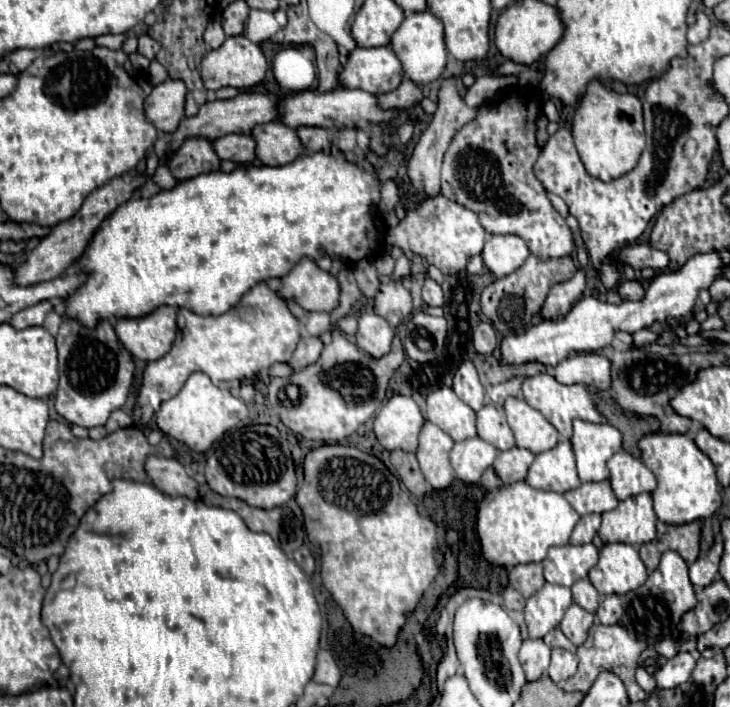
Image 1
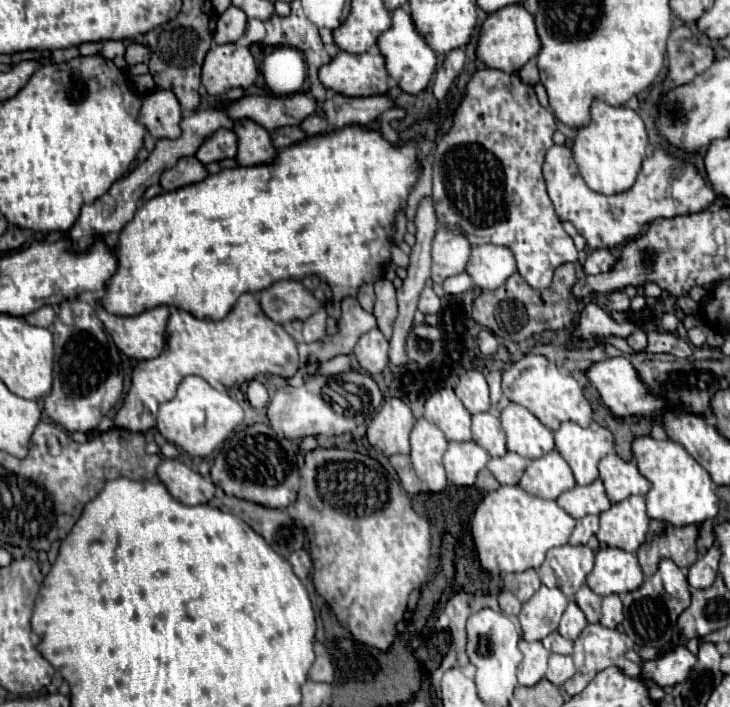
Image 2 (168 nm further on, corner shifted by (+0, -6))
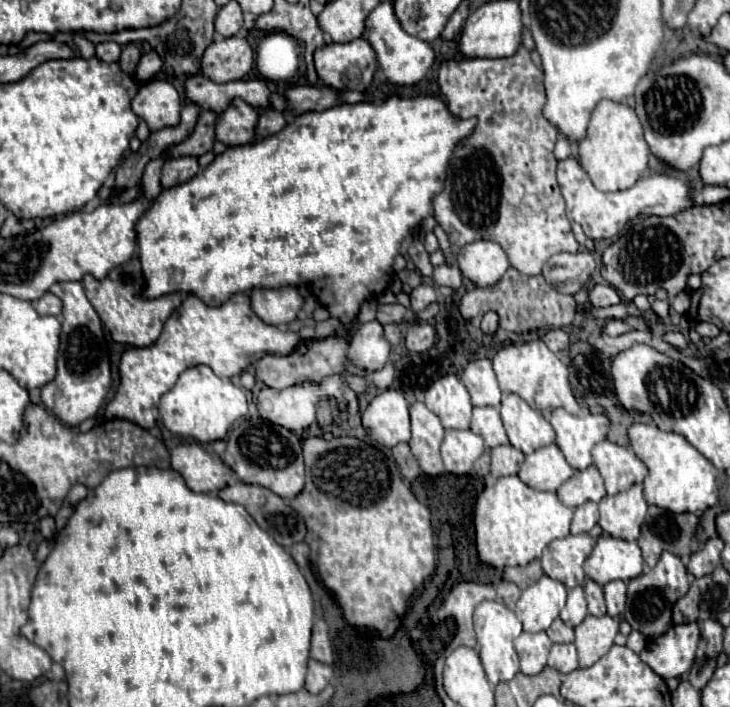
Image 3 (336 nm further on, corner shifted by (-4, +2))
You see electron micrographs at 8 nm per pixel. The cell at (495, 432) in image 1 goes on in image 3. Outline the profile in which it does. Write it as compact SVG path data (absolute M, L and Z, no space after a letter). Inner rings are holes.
M474 407L470 429L484 439L484 445L488 449L504 445L508 441L496 407Z

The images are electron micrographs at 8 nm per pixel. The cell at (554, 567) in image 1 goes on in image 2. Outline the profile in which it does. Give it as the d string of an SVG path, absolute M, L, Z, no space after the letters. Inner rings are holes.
M562 545L546 553L546 561L538 569L540 581L558 587L570 599L584 585L586 575L594 567L594 551L586 545Z

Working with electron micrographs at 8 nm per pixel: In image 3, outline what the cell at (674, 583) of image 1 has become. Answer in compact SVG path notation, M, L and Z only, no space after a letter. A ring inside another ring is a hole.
M664 551L660 555L660 561L656 567L652 567L648 573L642 573L628 583L628 601L626 601L626 611L624 619L632 625L632 629L640 631L646 637L656 637L668 631L672 625L672 607L674 603L686 595L690 583L688 583L688 573L680 557L672 555L670 551Z

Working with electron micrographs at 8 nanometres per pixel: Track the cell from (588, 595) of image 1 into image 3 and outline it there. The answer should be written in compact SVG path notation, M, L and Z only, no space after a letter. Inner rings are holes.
M586 579L586 585L584 585L584 591L586 591L586 599L588 599L588 611L590 615L606 615L606 605L604 605L604 593L602 593L602 587L598 583L594 583L592 579Z

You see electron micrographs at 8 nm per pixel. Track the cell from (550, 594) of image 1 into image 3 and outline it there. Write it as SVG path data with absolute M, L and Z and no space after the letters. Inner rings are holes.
M542 575L540 581L522 591L516 603L516 617L522 621L524 631L546 631L558 617L566 603L566 587L560 581Z

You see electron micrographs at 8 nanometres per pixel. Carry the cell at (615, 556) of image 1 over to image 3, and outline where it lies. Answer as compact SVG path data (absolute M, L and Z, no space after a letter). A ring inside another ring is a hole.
M602 533L584 561L584 573L598 585L606 585L614 579L630 581L644 571L644 561L636 541L614 539Z

